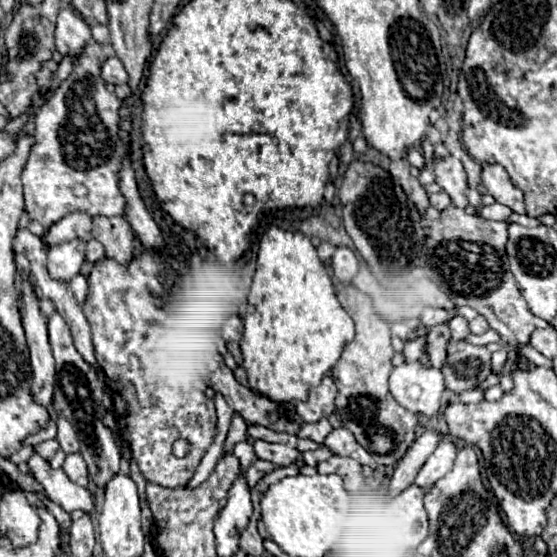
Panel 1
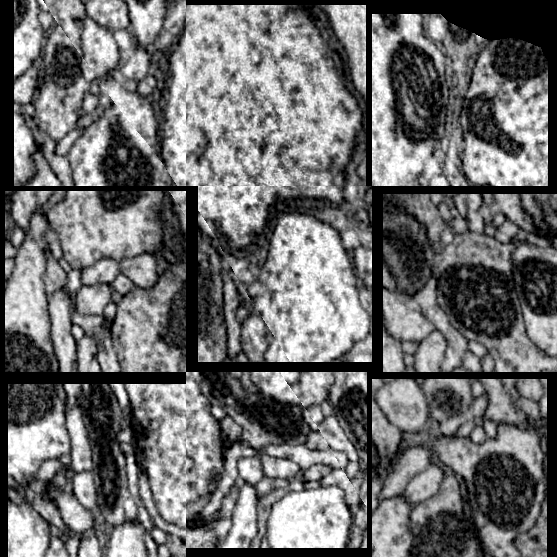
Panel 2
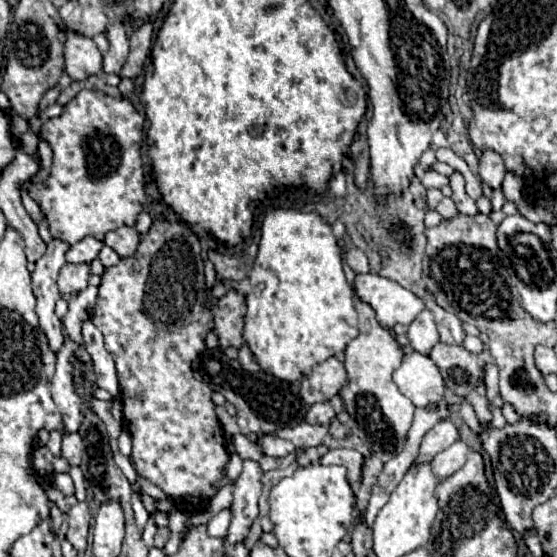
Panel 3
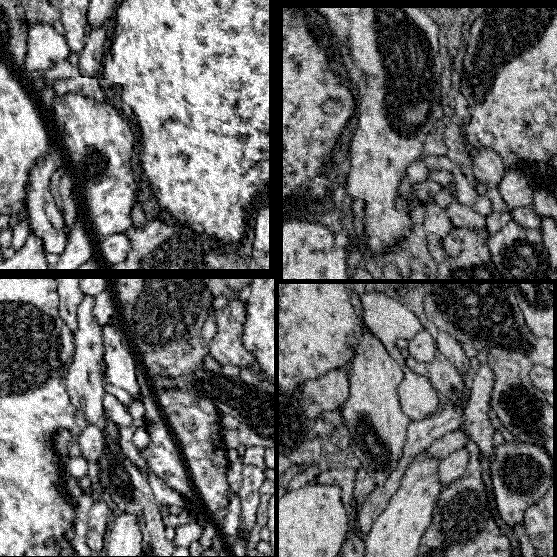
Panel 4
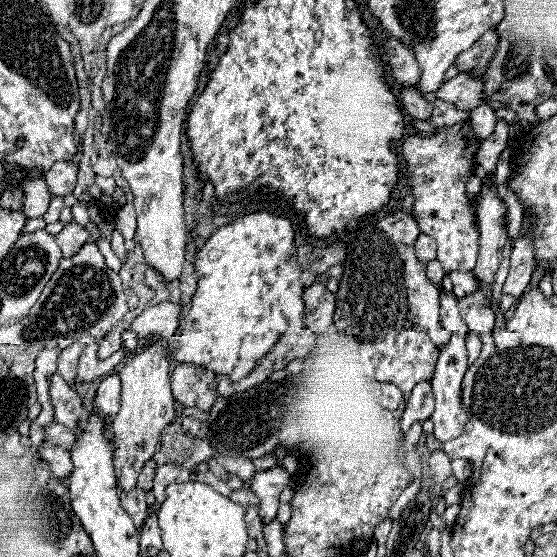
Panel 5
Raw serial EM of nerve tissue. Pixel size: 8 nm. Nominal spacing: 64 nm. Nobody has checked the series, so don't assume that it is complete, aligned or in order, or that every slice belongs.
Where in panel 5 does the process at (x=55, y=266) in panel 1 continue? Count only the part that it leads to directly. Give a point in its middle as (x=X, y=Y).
(x=479, y=322)

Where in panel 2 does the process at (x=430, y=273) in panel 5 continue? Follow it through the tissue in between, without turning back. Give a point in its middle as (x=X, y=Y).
(x=122, y=284)

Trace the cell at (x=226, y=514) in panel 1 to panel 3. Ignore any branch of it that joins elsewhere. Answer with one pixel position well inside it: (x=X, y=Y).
(x=247, y=492)

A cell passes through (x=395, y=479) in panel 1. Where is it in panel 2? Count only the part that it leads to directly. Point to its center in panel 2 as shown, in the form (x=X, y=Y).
(x=417, y=459)

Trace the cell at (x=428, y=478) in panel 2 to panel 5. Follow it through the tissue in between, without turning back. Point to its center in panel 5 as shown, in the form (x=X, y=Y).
(x=59, y=462)

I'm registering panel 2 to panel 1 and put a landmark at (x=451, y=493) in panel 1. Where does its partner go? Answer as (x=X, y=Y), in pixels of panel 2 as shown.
(x=429, y=518)

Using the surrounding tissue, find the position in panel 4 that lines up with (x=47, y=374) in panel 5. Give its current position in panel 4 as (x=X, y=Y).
(x=482, y=384)

